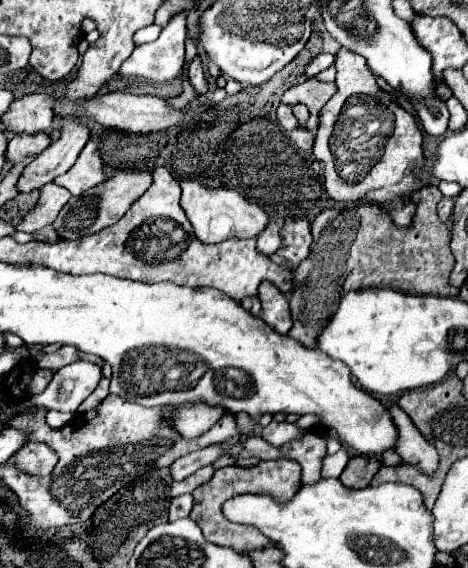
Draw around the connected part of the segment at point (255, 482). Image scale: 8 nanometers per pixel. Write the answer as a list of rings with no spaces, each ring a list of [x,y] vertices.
[[[276,459],[276,461],[260,461],[254,467],[222,467],[214,473],[214,477],[200,485],[194,491],[194,509],[190,513],[190,519],[200,525],[204,537],[210,543],[222,545],[222,547],[230,547],[234,551],[246,551],[246,549],[256,549],[256,547],[266,547],[270,545],[270,541],[258,533],[258,529],[254,527],[244,527],[244,525],[234,525],[230,523],[224,515],[222,515],[222,503],[234,495],[242,495],[242,493],[270,493],[274,495],[274,499],[278,501],[288,501],[292,499],[292,495],[298,491],[300,487],[300,465],[292,459]]]

